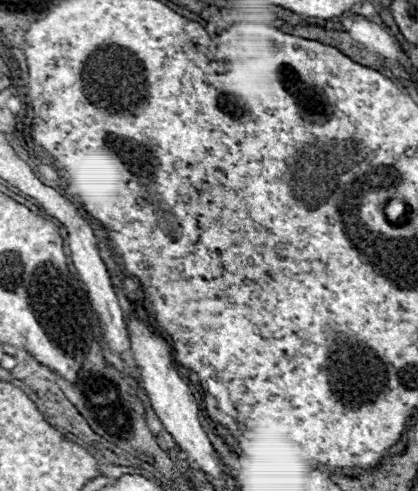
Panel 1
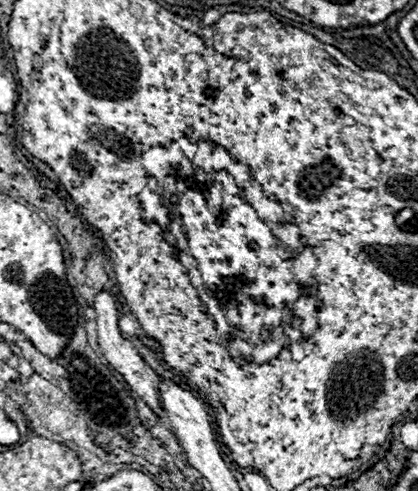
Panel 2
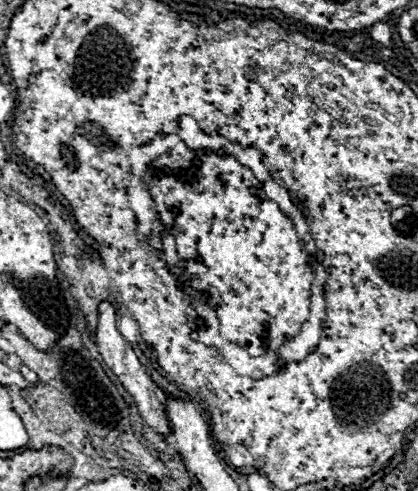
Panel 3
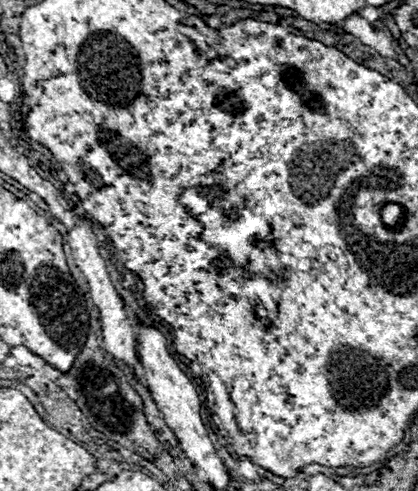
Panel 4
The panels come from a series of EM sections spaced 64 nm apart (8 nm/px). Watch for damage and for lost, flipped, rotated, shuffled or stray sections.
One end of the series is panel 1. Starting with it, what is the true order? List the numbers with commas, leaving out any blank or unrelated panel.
1, 4, 2, 3

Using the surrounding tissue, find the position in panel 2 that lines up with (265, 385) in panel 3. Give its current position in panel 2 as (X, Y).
(268, 390)

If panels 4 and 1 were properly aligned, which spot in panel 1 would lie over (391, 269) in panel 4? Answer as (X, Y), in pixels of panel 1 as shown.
(397, 264)

